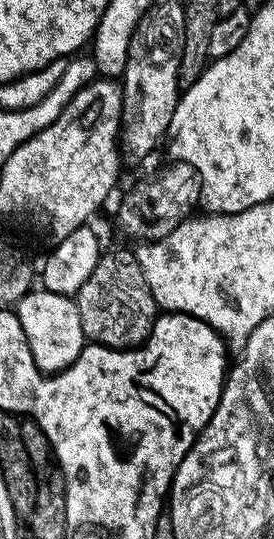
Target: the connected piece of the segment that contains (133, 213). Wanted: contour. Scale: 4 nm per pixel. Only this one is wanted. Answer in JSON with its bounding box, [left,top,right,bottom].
[116,160,201,243]

